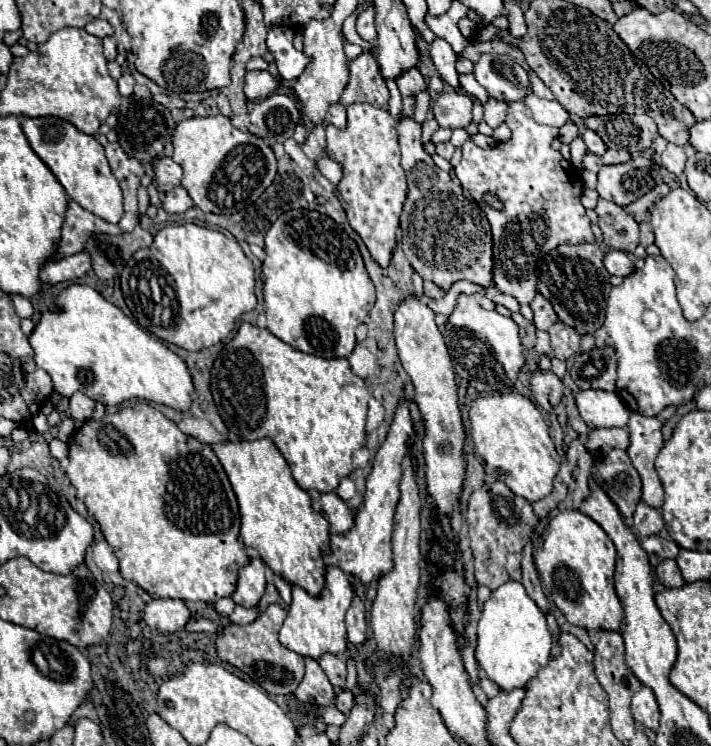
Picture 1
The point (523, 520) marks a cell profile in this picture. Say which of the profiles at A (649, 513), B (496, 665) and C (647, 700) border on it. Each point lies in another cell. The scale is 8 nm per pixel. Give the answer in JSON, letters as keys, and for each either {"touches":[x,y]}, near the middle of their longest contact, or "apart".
{"A":"apart","B":{"touches":[505,582]},"C":"apart"}

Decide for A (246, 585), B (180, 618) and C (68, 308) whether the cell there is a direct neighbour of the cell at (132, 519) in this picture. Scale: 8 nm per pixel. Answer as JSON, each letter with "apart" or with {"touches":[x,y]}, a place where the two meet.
{"A":{"touches":[237,576]},"B":{"touches":[167,598]},"C":{"touches":[143,400]}}

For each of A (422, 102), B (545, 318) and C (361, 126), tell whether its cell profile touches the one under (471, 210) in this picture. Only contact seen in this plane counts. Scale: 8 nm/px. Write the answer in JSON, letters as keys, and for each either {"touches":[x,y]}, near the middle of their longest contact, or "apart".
{"A":{"touches":[415,120]},"B":"apart","C":{"touches":[405,174]}}

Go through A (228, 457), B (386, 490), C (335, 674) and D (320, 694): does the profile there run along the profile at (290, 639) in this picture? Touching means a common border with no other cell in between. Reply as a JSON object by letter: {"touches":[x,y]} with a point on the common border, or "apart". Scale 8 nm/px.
{"A":{"touches":[321,590]},"B":{"touches":[342,571]},"C":{"touches":[329,653]},"D":{"touches":[312,658]}}

